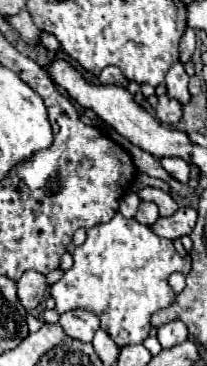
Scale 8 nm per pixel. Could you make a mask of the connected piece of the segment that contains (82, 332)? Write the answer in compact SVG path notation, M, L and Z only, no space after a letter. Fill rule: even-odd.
M69 311L63 313L59 319L59 325L63 327L63 331L71 337L71 339L79 339L79 341L91 341L95 331L99 329L99 319L97 315L89 313L89 311Z

